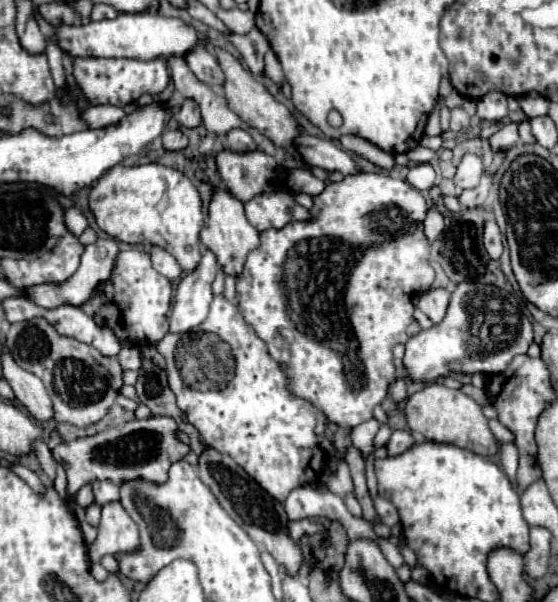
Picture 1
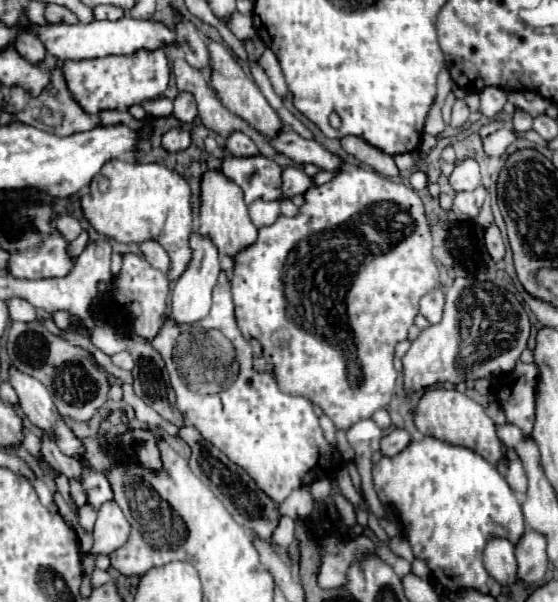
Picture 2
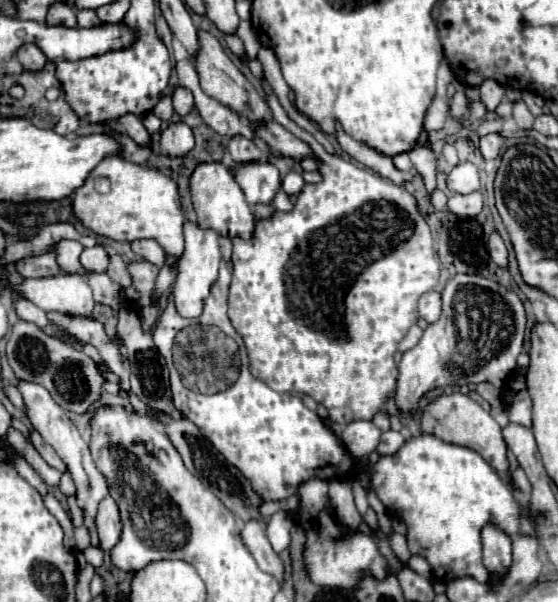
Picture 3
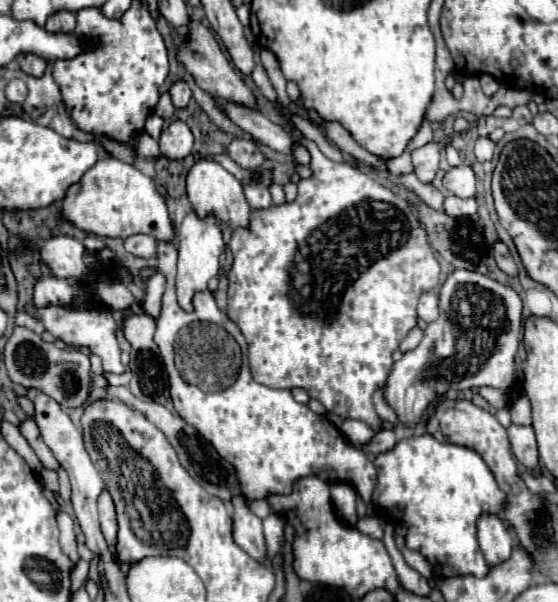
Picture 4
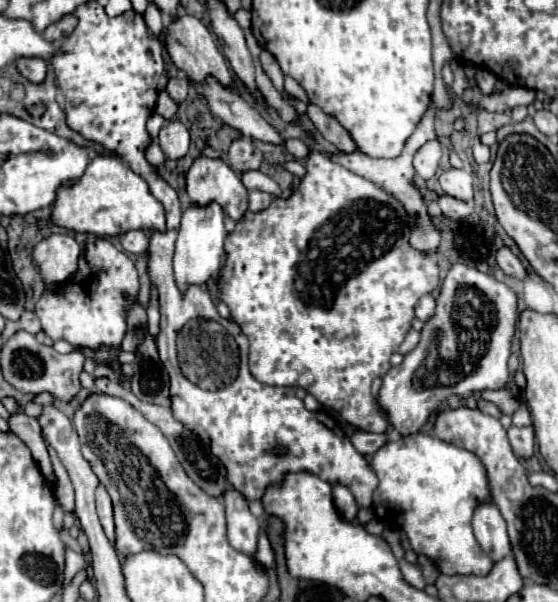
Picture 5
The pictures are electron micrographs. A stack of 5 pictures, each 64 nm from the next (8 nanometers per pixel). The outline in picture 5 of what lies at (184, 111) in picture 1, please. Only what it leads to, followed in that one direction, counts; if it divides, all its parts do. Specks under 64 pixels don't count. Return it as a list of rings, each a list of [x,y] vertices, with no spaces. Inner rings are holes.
[[[170,78],[168,86],[166,86],[166,92],[170,94],[172,100],[182,102],[188,94],[188,78]]]

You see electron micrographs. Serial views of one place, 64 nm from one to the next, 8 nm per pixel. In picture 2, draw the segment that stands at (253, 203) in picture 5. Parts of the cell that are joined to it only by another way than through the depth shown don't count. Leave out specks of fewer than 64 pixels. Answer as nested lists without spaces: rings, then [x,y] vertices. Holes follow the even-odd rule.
[[[266,156],[226,158],[222,172],[244,190],[246,204],[254,200],[276,200],[282,196],[282,168]]]

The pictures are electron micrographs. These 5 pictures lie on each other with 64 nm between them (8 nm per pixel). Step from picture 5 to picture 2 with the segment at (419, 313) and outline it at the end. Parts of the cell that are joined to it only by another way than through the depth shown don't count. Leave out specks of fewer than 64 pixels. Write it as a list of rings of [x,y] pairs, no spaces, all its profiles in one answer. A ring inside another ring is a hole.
[[[432,290],[422,296],[420,300],[420,314],[430,322],[436,324],[442,318],[444,310],[444,292],[442,290]]]

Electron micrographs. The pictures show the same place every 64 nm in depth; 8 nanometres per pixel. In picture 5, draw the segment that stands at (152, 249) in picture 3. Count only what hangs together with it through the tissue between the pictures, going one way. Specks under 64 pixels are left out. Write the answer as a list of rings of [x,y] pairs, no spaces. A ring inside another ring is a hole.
[[[132,230],[118,236],[124,252],[128,254],[142,254],[148,250],[148,234],[144,230]]]

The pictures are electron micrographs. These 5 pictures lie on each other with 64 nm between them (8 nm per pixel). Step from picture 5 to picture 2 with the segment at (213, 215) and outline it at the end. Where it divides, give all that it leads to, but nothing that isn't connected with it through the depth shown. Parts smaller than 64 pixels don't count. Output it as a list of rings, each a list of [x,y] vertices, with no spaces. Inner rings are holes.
[[[192,232],[190,248],[192,248],[192,258],[188,262],[188,268],[176,280],[174,290],[172,290],[172,318],[178,324],[182,324],[182,322],[198,322],[208,314],[210,302],[212,302],[212,288],[214,288],[216,278],[220,274],[218,250],[216,250],[216,246],[212,244],[212,240],[208,236],[200,236],[198,232]]]

